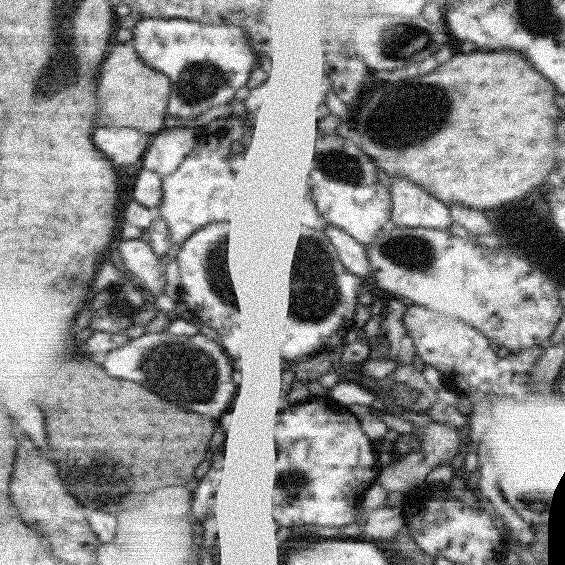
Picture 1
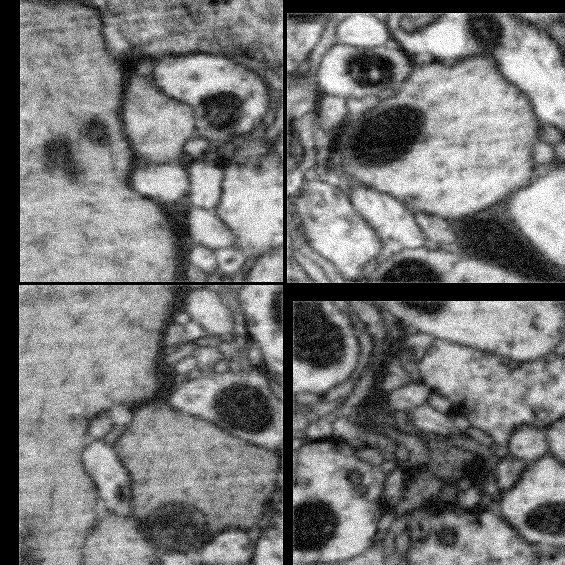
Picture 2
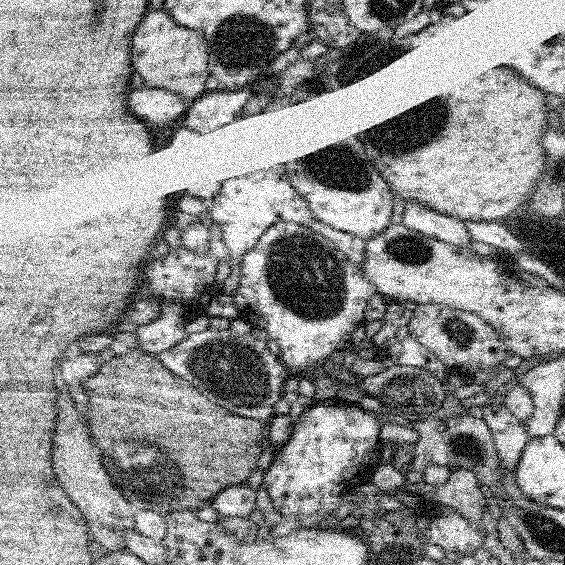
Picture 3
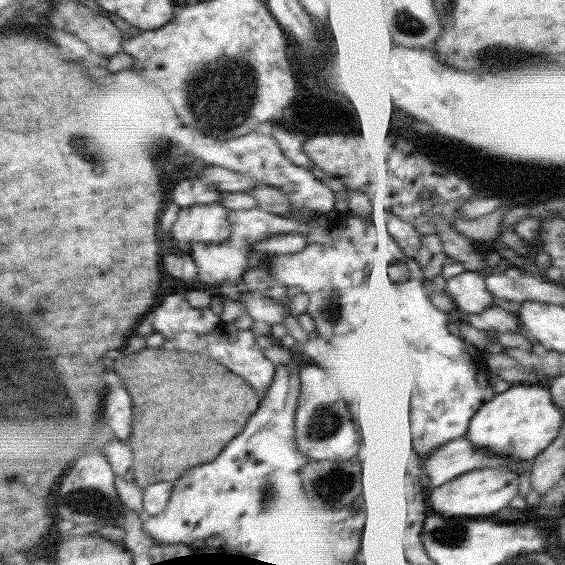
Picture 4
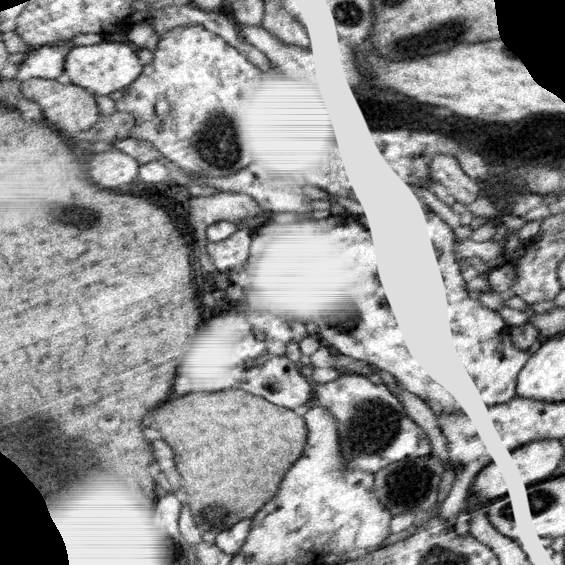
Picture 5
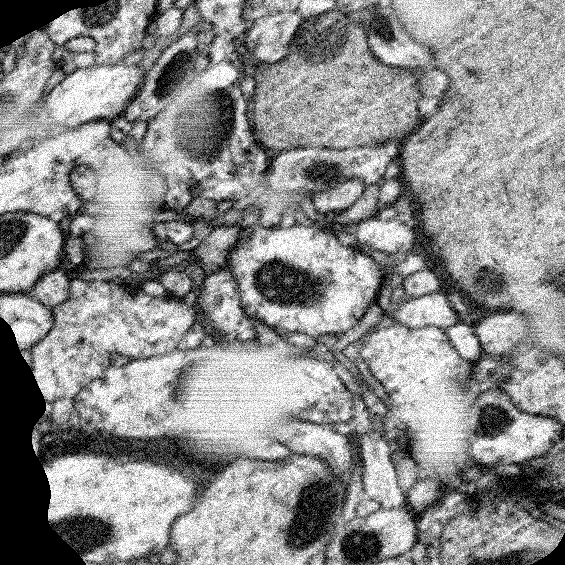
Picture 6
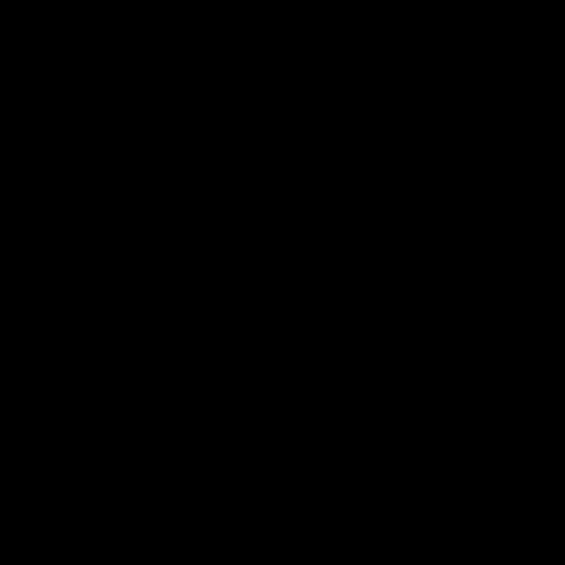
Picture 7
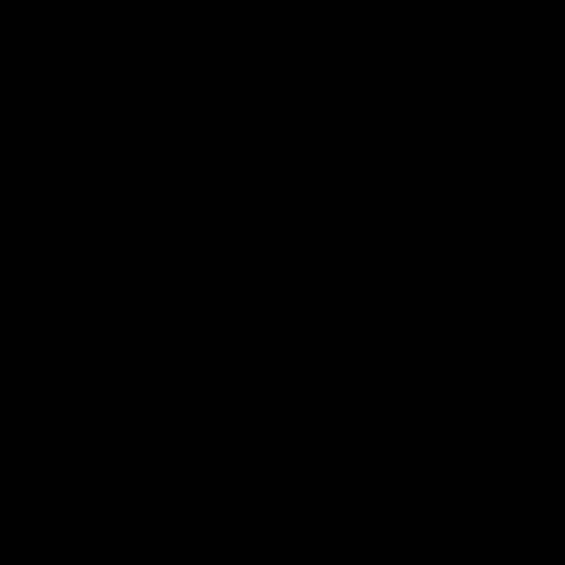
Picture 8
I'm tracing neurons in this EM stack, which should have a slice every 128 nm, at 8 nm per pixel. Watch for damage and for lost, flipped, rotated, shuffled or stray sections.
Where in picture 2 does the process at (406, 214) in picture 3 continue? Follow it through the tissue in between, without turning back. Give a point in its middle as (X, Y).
(397, 225)

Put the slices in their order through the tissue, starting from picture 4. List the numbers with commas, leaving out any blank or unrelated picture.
4, 5, 6, 2, 1, 3

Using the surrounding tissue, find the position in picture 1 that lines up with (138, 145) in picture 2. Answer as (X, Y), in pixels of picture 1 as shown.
(112, 103)

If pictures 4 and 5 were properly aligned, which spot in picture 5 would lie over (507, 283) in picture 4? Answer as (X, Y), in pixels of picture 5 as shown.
(530, 238)

